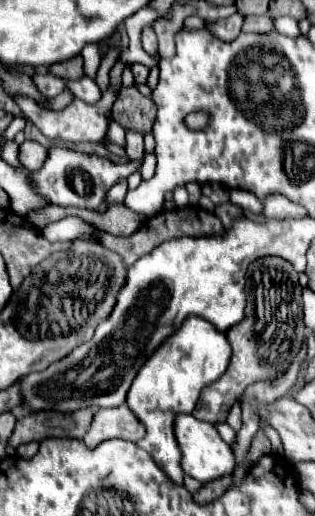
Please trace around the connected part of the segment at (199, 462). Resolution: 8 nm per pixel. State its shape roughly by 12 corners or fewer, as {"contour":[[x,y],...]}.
{"contour":[[176,415],[186,475],[208,483],[234,471],[214,425]]}

